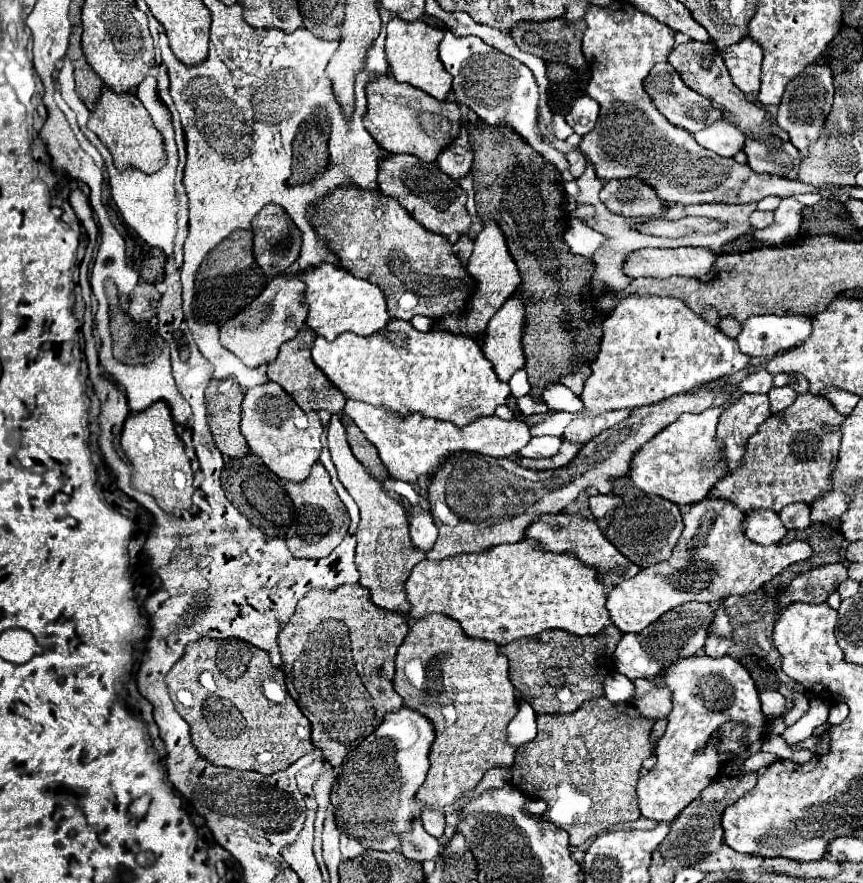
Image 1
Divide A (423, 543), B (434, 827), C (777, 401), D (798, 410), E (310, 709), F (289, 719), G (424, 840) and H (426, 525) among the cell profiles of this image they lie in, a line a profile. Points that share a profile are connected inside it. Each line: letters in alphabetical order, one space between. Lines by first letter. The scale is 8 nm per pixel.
A H
B
C
D
E
F
G

